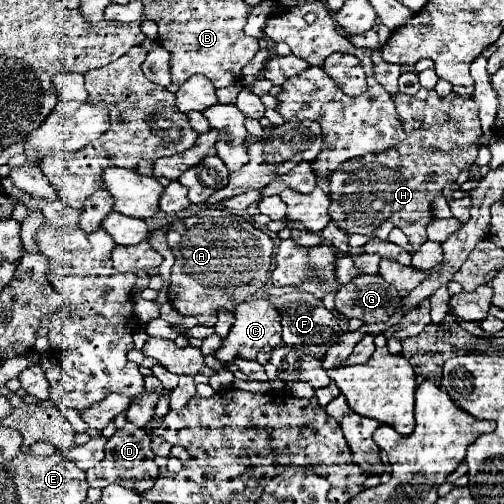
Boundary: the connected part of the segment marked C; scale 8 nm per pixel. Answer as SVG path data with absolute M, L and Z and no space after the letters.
M267 298L259 300L247 300L235 306L235 324L231 326L227 338L223 338L221 348L215 352L215 358L221 362L233 362L237 358L243 360L255 360L259 352L271 352L281 344L281 324L279 324L279 312L267 302Z

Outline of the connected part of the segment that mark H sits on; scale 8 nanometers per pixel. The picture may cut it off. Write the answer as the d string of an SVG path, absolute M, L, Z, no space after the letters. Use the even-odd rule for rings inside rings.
M425 88L415 96L395 94L393 102L405 124L407 138L395 150L353 158L343 164L329 178L329 216L347 234L371 234L381 222L391 220L407 234L409 244L419 250L427 242L425 230L433 220L433 198L477 158L475 140L481 136L479 106L471 96L451 92L441 98L435 90Z

